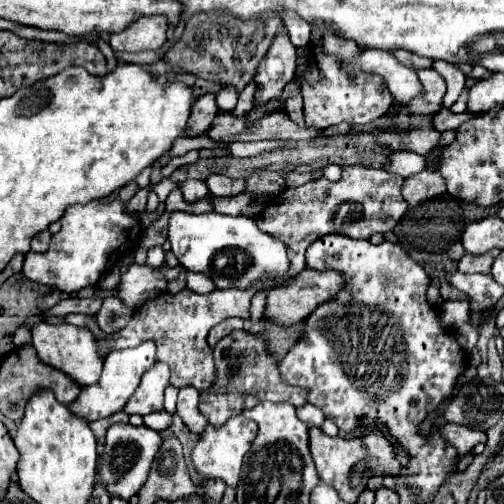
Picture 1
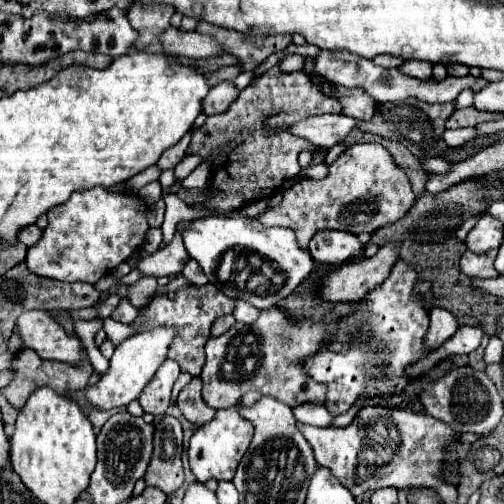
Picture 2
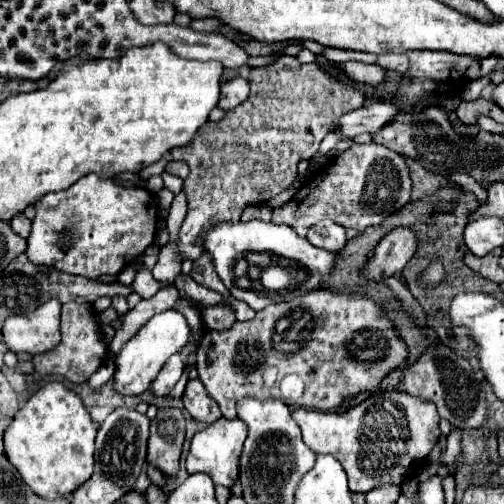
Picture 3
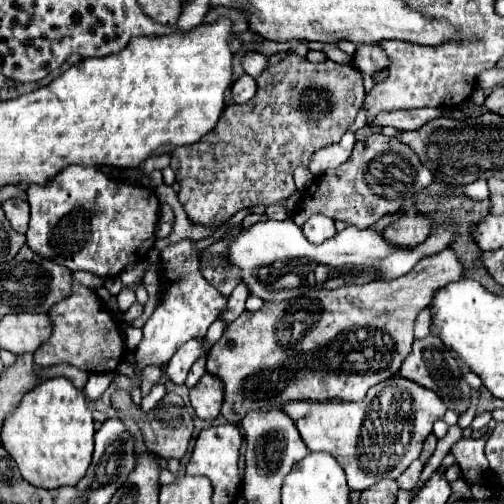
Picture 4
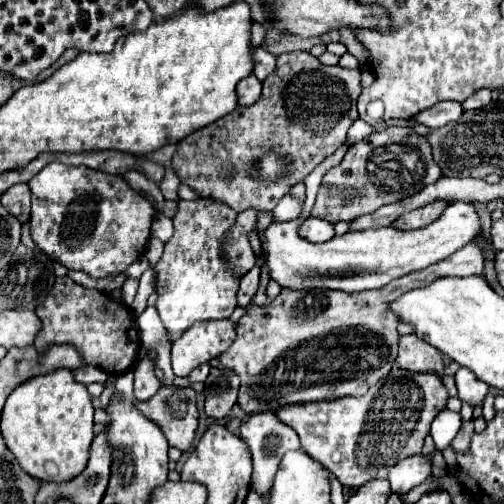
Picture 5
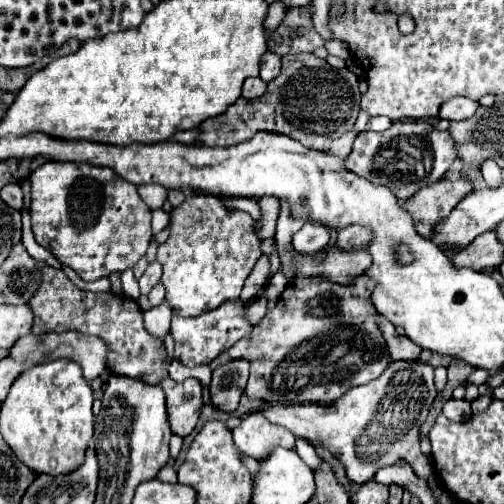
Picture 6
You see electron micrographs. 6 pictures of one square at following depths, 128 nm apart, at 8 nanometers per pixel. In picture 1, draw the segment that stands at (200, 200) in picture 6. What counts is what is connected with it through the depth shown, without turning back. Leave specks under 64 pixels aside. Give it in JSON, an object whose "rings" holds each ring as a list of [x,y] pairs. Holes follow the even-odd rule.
{"rings":[[[142,342],[136,348],[126,348],[126,350],[114,350],[104,358],[104,370],[102,376],[90,384],[84,386],[80,396],[68,406],[72,414],[92,422],[92,420],[102,420],[108,418],[114,412],[120,412],[124,408],[124,404],[128,402],[128,398],[132,396],[132,392],[136,390],[136,386],[140,384],[142,374],[156,362],[156,346],[154,342]]]}

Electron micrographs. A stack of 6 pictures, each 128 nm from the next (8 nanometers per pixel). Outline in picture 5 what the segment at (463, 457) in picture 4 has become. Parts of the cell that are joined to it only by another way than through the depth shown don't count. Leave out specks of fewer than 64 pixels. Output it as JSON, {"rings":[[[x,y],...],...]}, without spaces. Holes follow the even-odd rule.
{"rings":[[[464,422],[460,432],[456,434],[456,438],[452,440],[452,450],[458,452],[458,454],[466,454],[470,450],[470,440],[474,436],[474,424],[472,422]],[[416,454],[406,460],[400,460],[396,466],[388,470],[388,480],[392,484],[392,492],[406,494],[414,486],[422,484],[430,476],[430,466],[432,466],[432,456],[434,454]]]}

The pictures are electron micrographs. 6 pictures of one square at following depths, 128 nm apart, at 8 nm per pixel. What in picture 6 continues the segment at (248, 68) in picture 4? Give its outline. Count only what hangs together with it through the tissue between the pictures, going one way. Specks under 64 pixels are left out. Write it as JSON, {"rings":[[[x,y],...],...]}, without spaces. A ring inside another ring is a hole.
{"rings":[[[264,52],[262,60],[260,60],[260,78],[264,82],[270,82],[278,74],[280,74],[280,56],[272,54],[272,52]]]}

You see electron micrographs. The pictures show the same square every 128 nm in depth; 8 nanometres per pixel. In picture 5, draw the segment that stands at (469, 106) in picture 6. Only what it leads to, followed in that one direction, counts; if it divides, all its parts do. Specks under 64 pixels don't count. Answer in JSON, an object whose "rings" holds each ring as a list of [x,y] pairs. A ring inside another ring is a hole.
{"rings":[[[452,100],[448,102],[440,102],[440,104],[434,104],[432,108],[426,108],[424,112],[418,112],[416,116],[412,116],[410,120],[412,122],[418,122],[422,126],[428,126],[428,128],[440,128],[448,122],[454,122],[462,116],[462,104],[456,104]]]}

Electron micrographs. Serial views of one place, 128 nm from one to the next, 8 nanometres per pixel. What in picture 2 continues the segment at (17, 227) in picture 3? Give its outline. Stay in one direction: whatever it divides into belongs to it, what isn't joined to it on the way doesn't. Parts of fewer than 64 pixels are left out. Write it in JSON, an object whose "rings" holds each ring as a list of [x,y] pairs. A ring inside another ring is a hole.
{"rings":[[[38,226],[22,228],[22,230],[20,230],[20,234],[18,234],[18,240],[20,240],[22,244],[26,244],[28,248],[30,248],[30,246],[34,246],[40,238],[42,238],[42,230],[40,230]]]}

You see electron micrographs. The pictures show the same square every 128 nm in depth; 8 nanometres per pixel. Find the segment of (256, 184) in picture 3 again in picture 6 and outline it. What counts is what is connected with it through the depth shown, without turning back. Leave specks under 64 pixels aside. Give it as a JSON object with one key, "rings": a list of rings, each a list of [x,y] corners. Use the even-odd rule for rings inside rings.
{"rings":[[[286,54],[282,56],[282,72],[272,82],[268,82],[268,90],[264,92],[264,96],[256,100],[238,98],[224,114],[202,122],[198,128],[200,136],[194,144],[196,146],[234,146],[234,144],[250,140],[256,132],[278,132],[302,142],[306,148],[326,150],[332,140],[340,138],[344,132],[350,132],[358,112],[360,112],[360,90],[358,90],[358,76],[354,72],[350,72],[348,68],[336,70],[326,60],[316,58],[314,54]]]}

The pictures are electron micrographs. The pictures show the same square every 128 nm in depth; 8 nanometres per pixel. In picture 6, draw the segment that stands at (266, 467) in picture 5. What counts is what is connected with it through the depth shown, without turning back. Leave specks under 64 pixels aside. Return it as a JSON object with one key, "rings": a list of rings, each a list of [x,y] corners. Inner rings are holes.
{"rings":[[[260,412],[248,414],[242,418],[240,426],[232,430],[234,444],[254,460],[264,460],[272,454],[274,448],[294,448],[296,436],[282,426],[268,422]]]}

